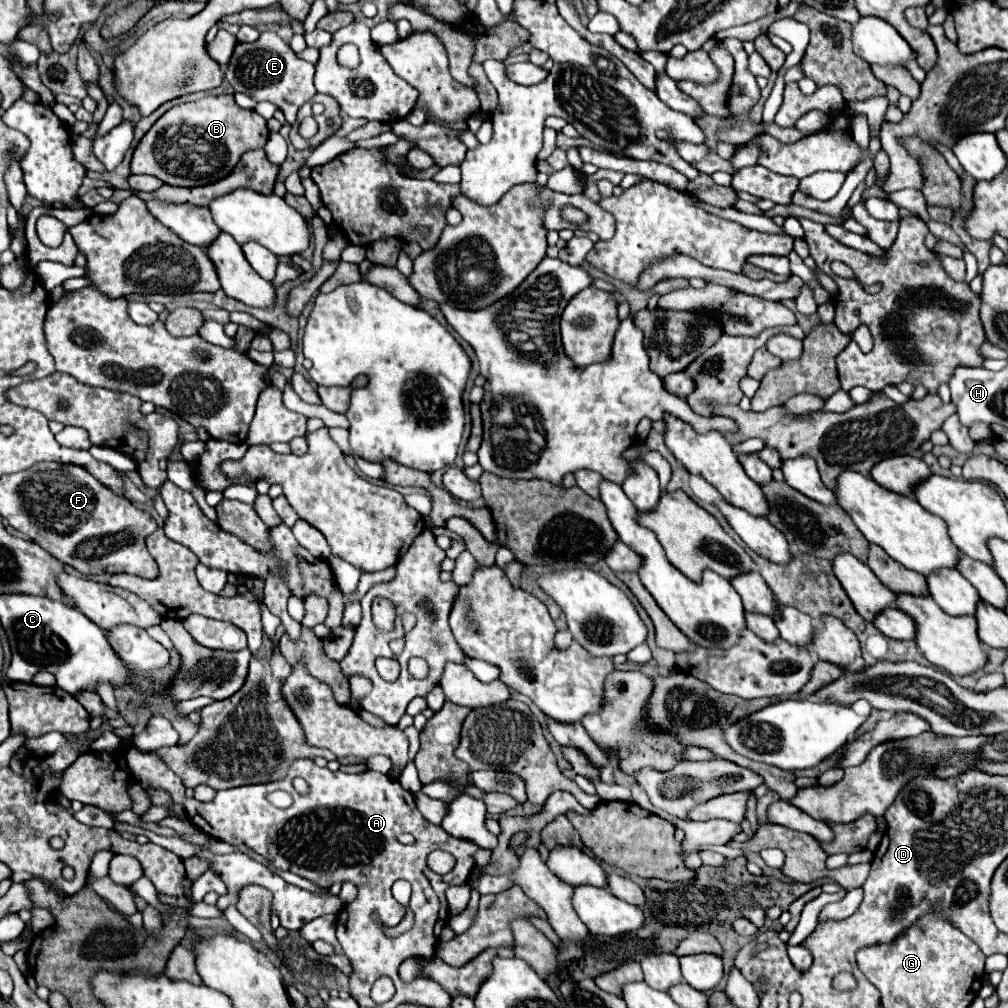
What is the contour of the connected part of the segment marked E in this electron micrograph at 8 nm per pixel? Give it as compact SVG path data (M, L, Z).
M272 31L260 33L254 43L238 43L226 69L226 81L236 93L244 93L254 101L270 101L282 109L288 123L296 121L298 109L316 95L314 89L314 65L296 57L296 53Z

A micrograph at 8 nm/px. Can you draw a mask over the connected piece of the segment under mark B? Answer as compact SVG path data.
M208 95L168 109L138 143L130 171L172 171L172 157L168 155L184 155L184 169L198 173L198 185L214 183L228 175L246 151L262 149L268 135L266 119L256 111L238 107L234 95Z

